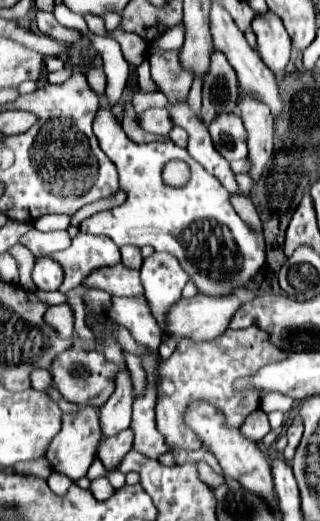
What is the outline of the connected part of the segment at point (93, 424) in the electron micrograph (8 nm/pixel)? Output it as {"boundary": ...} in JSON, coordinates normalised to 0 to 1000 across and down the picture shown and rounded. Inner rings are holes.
{"boundary":[[[263,781],[238,797],[200,793],[188,835],[156,854],[156,866],[144,869],[144,881],[156,885],[169,904],[213,912],[225,923],[244,923],[250,916],[263,916],[275,908],[275,896],[294,885],[294,869],[300,869],[300,858],[306,858],[313,843],[319,843],[319,831],[313,831],[313,820],[306,820],[306,793],[300,793],[300,785]]]}

